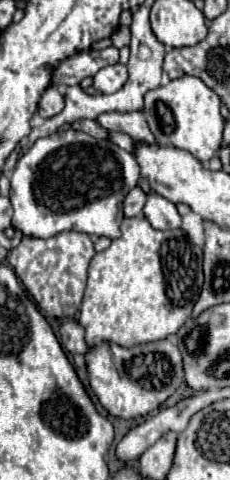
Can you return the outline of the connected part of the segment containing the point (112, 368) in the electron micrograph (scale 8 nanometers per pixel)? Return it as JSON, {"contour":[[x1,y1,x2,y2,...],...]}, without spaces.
{"contour":[[168,339,136,345,130,349,116,343,102,343,88,349,86,365,90,387,98,401,110,415,122,419,148,415,150,411,158,409,180,385,184,385,182,353]]}

